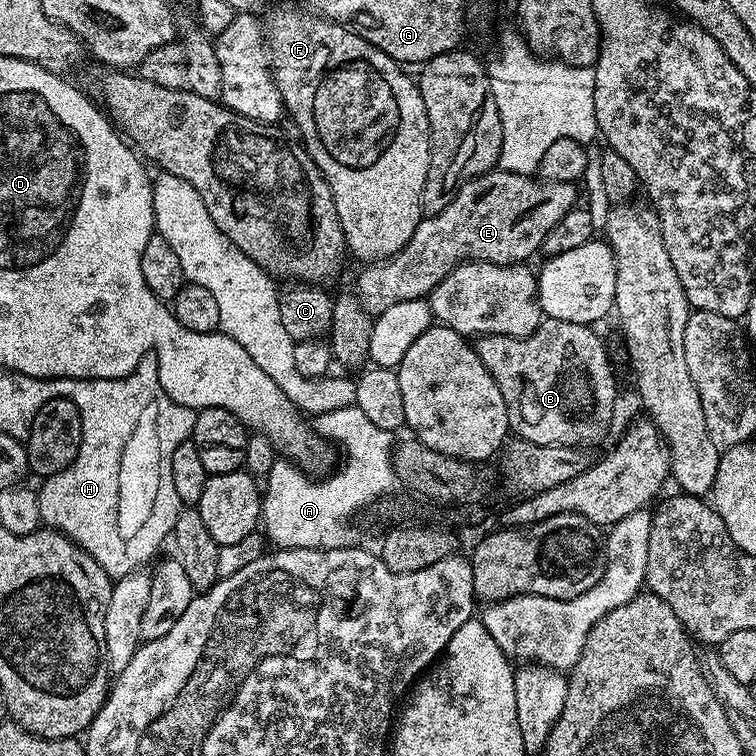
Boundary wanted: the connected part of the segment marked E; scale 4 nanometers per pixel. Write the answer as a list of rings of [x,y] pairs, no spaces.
[[[499,170],[484,172],[481,176],[461,184],[452,201],[443,210],[425,215],[406,246],[398,250],[398,254],[389,256],[386,260],[365,263],[361,267],[364,269],[356,276],[354,295],[365,311],[375,318],[390,310],[390,306],[427,297],[434,286],[442,278],[446,278],[448,271],[457,264],[469,260],[485,260],[491,264],[524,264],[532,255],[540,252],[548,231],[564,218],[568,211],[577,207],[576,190],[576,184],[550,182],[535,175],[523,176],[520,173]]]

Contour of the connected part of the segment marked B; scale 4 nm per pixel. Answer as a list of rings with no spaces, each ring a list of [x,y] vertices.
[[[544,318],[532,331],[530,342],[519,336],[481,336],[475,341],[482,366],[490,370],[494,382],[498,382],[498,390],[502,390],[509,429],[519,439],[578,448],[596,444],[607,434],[612,424],[612,411],[616,408],[616,378],[599,334],[592,331],[596,330],[587,324]]]

